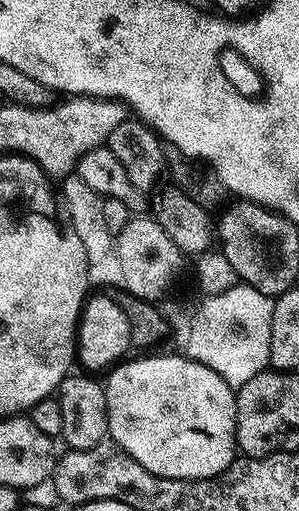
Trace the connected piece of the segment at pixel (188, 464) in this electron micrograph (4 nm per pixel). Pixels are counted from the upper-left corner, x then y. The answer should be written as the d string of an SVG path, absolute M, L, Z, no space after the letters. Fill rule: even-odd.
M158 353L147 354L150 355L147 359L131 358L119 362L105 376L109 438L121 445L136 461L140 461L148 473L156 473L160 477L211 479L228 470L238 451L235 388L230 387L218 373L187 358L185 354L154 354Z

